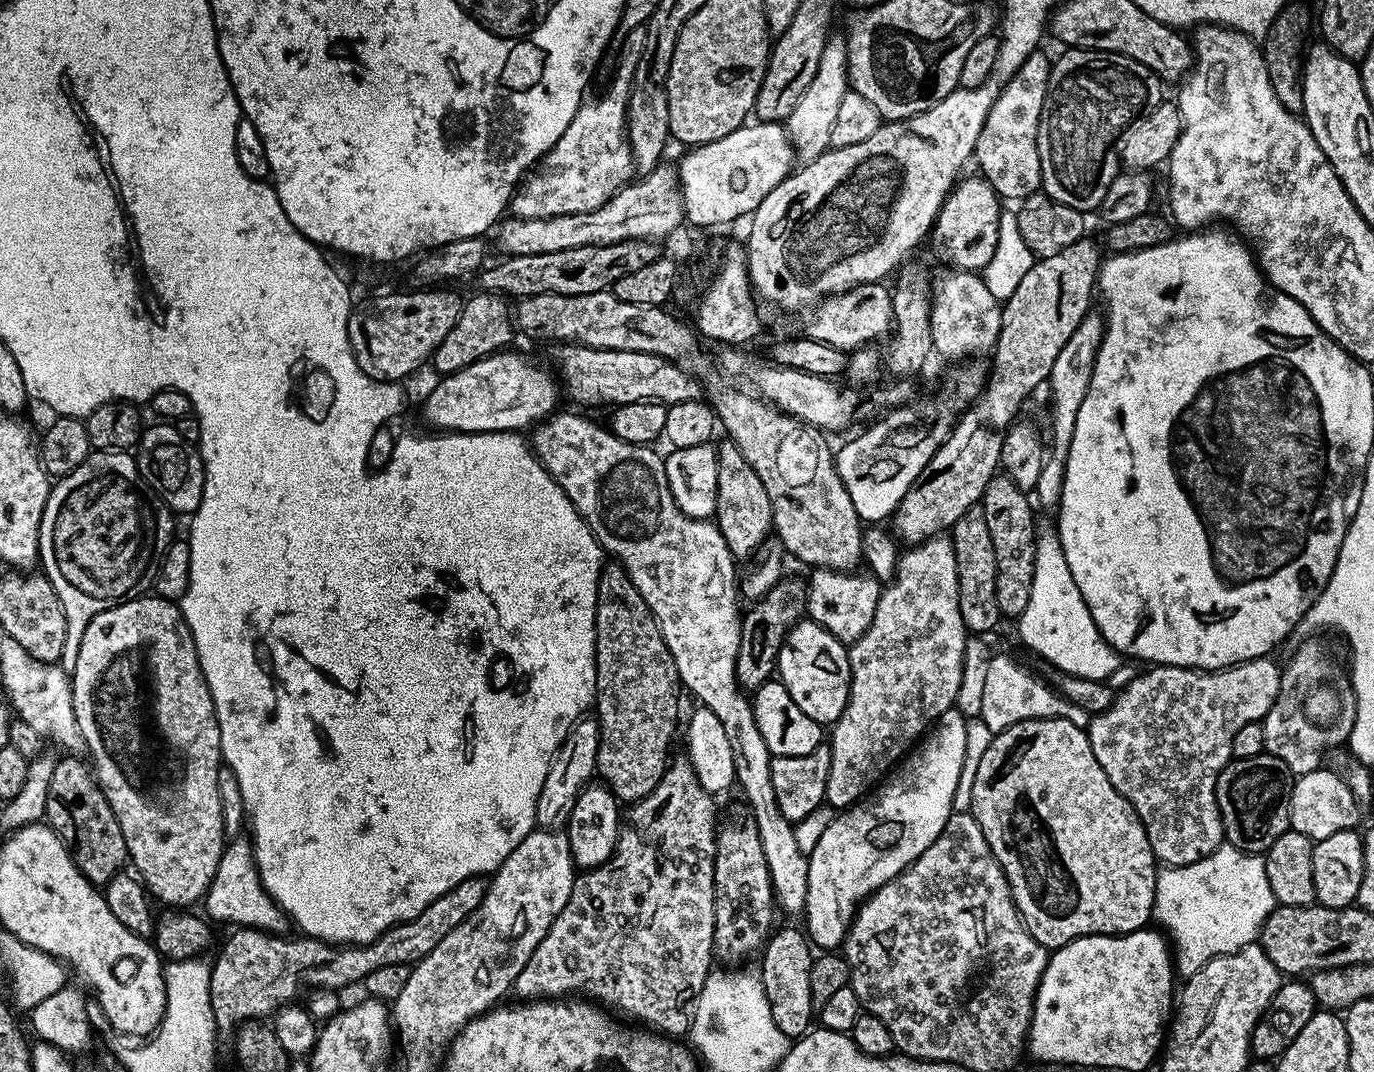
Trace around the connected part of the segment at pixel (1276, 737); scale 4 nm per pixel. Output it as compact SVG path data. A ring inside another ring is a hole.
M1316 638L1305 640L1308 641L1289 658L1288 665L1283 665L1278 698L1262 721L1264 752L1282 758L1293 777L1305 776L1321 767L1324 751L1326 756L1329 750L1347 745L1356 717L1356 695L1345 669L1343 672L1340 668L1323 668L1319 642ZM1304 720L1316 732L1304 732Z

